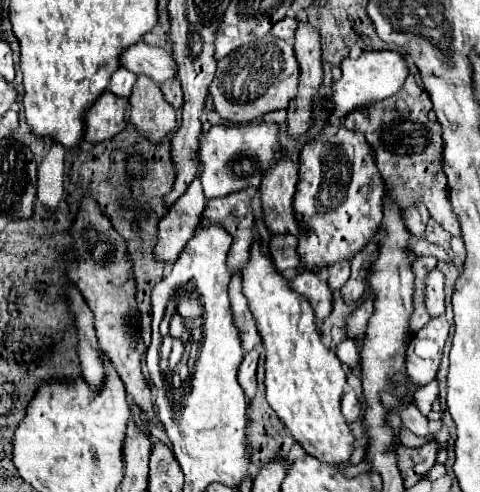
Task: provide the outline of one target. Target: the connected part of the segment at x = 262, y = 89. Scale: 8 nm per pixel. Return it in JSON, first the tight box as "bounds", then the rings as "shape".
{"bounds":[210,36,300,124],"shape":[[[266,36],[260,42],[250,42],[236,48],[226,58],[218,60],[218,72],[210,86],[210,98],[216,112],[236,124],[252,122],[264,114],[288,108],[296,98],[300,82],[300,64],[294,46],[282,38]]]}

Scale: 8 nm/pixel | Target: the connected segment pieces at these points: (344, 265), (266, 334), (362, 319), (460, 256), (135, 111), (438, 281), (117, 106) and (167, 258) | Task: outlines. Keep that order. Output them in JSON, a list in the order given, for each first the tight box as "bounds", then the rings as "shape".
[{"bounds":[328,262,350,290],"shape":[[[336,262],[328,268],[328,286],[332,290],[340,290],[350,276],[350,262]]]},{"bounds":[242,238,354,464],"shape":[[[260,238],[252,242],[250,260],[242,270],[242,292],[248,298],[248,308],[258,324],[258,334],[266,348],[264,384],[268,404],[310,456],[326,464],[348,462],[354,436],[340,414],[346,370],[338,356],[322,344],[310,302],[290,288],[290,282],[262,248]]]},{"bounds":[346,298,372,336],"shape":[[[372,298],[366,300],[366,302],[364,302],[358,310],[354,310],[352,316],[348,318],[348,322],[346,322],[346,324],[348,324],[348,334],[350,334],[350,336],[362,336],[362,334],[364,334],[364,326],[366,326],[370,314],[372,314]]]},{"bounds":[452,238,464,270],"shape":[[[452,238],[452,252],[454,252],[456,268],[462,270],[462,264],[464,264],[464,242],[462,242],[462,238]]]},{"bounds":[128,76,176,144],"shape":[[[138,76],[138,82],[134,84],[128,120],[152,144],[160,144],[160,140],[176,130],[174,108],[166,104],[160,88],[144,76]]]},{"bounds":[426,270,444,318],"shape":[[[432,270],[432,274],[428,274],[426,306],[432,318],[444,314],[444,274],[440,270]]]},{"bounds":[86,90,128,142],"shape":[[[106,90],[96,104],[86,112],[86,136],[88,142],[104,142],[114,138],[126,128],[128,98],[116,96]]]},{"bounds":[156,178,206,262],"shape":[[[194,178],[188,190],[170,206],[168,214],[158,224],[156,258],[162,262],[176,262],[186,242],[194,236],[206,202],[200,178]]]}]

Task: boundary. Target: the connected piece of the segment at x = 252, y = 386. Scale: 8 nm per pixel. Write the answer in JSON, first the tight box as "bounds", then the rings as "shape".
{"bounds":[238,350,258,400],"shape":[[[252,350],[252,352],[244,354],[244,360],[238,370],[238,382],[248,400],[254,398],[254,394],[256,394],[256,366],[258,366],[258,352]]]}

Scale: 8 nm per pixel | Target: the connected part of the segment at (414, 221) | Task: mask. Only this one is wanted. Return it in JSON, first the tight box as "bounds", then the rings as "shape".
{"bounds":[404,206,430,238],"shape":[[[414,206],[412,210],[404,210],[404,220],[406,220],[408,230],[414,236],[418,236],[418,238],[426,236],[426,222],[430,220],[430,214],[424,206]]]}

